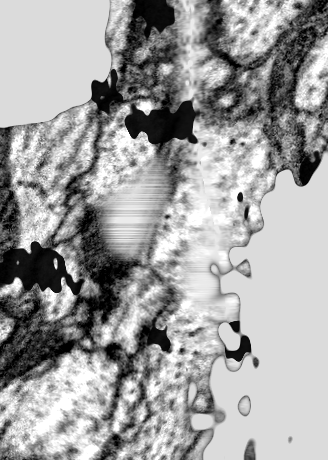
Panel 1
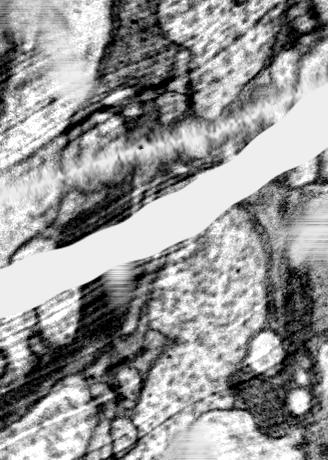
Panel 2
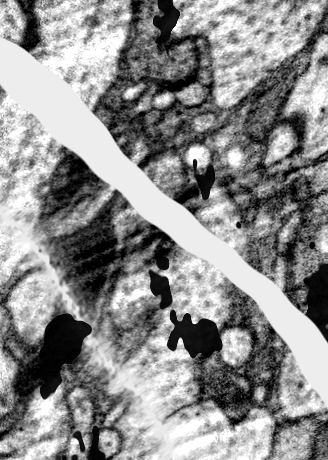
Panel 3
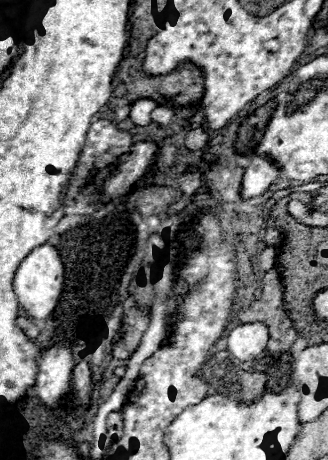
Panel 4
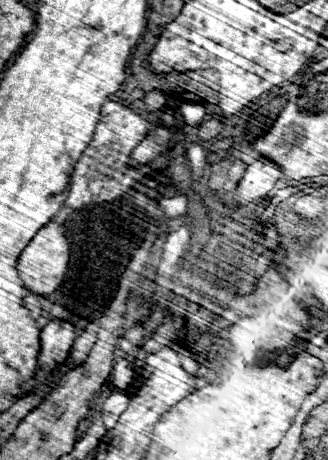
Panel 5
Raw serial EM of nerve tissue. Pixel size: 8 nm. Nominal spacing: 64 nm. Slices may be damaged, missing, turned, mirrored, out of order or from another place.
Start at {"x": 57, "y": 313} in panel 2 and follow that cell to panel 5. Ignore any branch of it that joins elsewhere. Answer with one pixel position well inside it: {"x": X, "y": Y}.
{"x": 42, "y": 265}

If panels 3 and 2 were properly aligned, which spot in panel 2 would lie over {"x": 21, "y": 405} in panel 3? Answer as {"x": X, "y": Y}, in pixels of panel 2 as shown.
{"x": 44, "y": 392}

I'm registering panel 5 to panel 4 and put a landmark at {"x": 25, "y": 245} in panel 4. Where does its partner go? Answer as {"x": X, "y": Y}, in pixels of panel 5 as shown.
{"x": 31, "y": 227}

